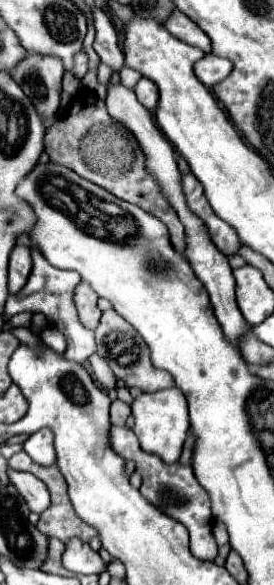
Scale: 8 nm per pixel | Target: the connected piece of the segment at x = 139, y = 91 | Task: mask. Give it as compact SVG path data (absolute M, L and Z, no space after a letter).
M141 78L133 90L135 90L135 94L137 94L137 100L139 100L149 112L153 112L155 106L157 106L157 100L159 100L157 86L155 86L151 80Z

